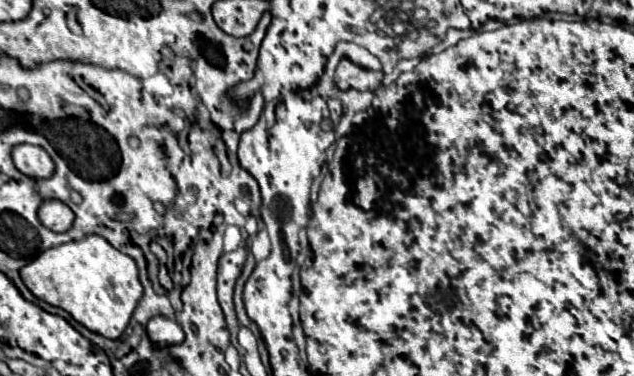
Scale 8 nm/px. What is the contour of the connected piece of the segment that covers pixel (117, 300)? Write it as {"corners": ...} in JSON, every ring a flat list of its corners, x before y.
{"corners":[[88,235,86,239,70,241,40,253,32,263,20,269,20,277,32,295,52,307,68,311,80,325,106,339,118,339,124,333,142,297,134,259,114,249,100,235]]}

